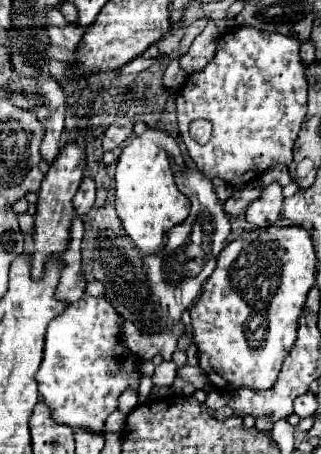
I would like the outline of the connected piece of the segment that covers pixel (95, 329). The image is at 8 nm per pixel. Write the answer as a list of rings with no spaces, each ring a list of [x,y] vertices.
[[[87,293],[49,323],[45,355],[35,381],[55,423],[103,435],[107,417],[119,407],[119,395],[139,387],[141,359],[125,345],[121,331],[123,321],[111,303]]]

